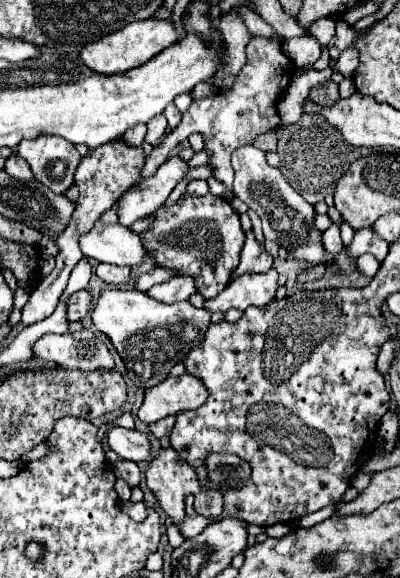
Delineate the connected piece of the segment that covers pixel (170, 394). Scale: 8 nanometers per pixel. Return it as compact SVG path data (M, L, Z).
M181 375L167 377L159 385L145 391L145 401L139 407L137 417L145 423L155 423L163 417L177 415L179 411L201 407L207 399L207 389L197 377Z

